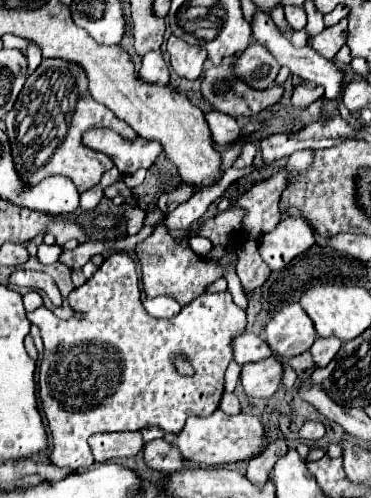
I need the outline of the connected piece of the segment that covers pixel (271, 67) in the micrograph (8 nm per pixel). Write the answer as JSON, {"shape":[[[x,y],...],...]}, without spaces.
{"shape":[[[253,41],[249,49],[245,49],[235,61],[237,75],[255,89],[271,87],[279,69],[281,65],[277,63],[277,59],[273,59],[269,49],[265,49],[265,45],[261,45],[259,41]]]}

